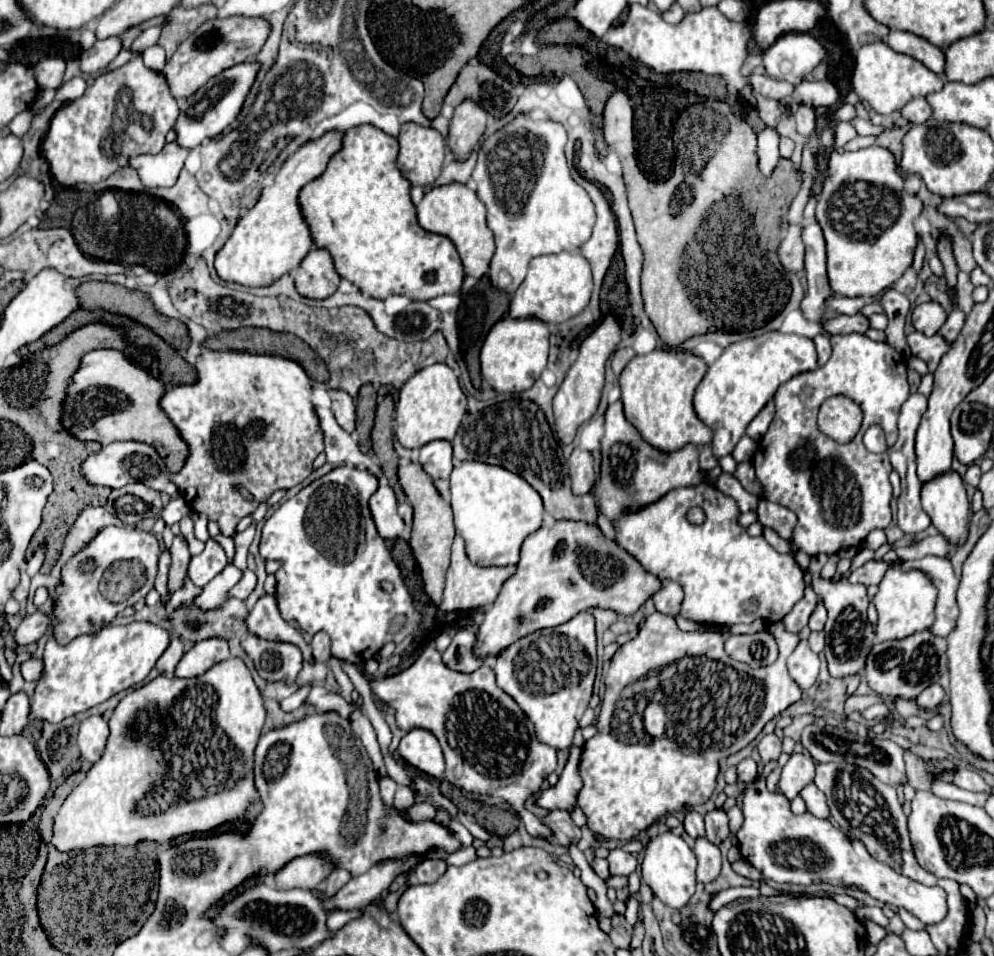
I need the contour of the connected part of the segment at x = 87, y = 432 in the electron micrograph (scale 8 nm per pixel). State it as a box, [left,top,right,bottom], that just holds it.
[60,351,188,473]

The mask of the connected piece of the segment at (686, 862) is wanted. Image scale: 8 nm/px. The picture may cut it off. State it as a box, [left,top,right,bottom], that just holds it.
[642,831,696,909]

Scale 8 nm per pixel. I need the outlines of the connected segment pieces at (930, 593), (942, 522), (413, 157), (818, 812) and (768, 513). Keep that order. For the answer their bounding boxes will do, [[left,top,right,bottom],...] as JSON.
[[872,559,936,641],[920,469,970,545],[398,123,444,187],[800,783,828,819],[756,499,796,539]]

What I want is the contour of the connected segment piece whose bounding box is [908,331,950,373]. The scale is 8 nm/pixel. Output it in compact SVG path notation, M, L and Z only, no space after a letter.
M910 333L908 335L908 345L914 357L922 359L928 365L928 371L934 373L938 367L938 361L942 359L942 355L948 351L948 343L944 343L944 339L940 339L940 335L932 335L926 337L924 333Z

